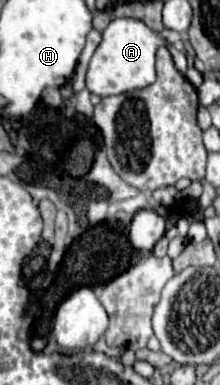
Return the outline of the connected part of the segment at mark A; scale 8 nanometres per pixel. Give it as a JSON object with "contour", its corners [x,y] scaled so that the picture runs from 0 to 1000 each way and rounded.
{"contour":[[[518,47],[482,78],[464,83],[464,109],[445,114],[436,135],[418,140],[418,156],[400,166],[400,187],[391,187],[391,229],[436,244],[436,249],[509,249],[509,244],[555,244],[555,239],[591,239],[591,234],[645,234],[664,223],[682,223],[700,208],[709,208],[709,130],[727,119],[764,119],[773,135],[782,135],[782,151],[791,151],[791,166],[800,177],[845,192],[845,140],[800,130],[782,114],[764,114],[718,83],[682,78],[645,52],[618,52],[618,47]]]}

